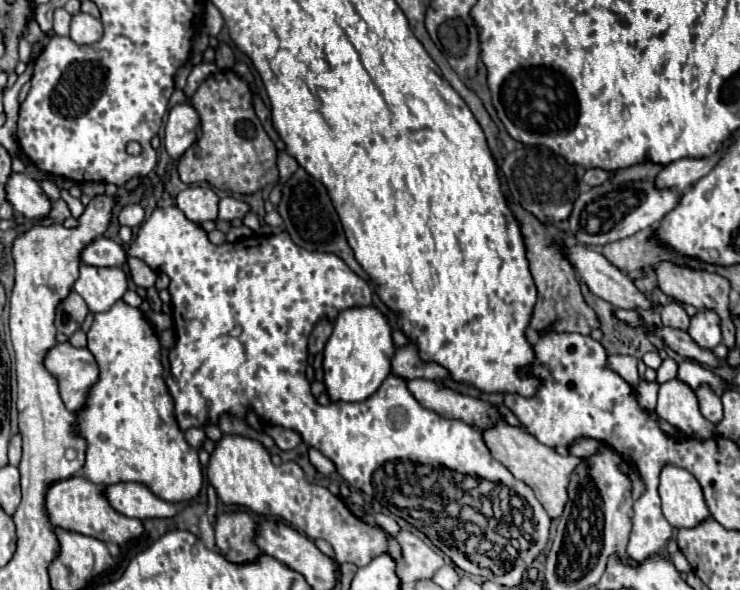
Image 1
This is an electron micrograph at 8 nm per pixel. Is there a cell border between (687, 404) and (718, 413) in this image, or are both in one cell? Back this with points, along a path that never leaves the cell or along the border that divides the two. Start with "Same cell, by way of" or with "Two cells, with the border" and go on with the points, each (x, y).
Two cells, with the border (694, 389), (702, 416), (704, 416), (706, 420), (712, 422), (712, 424), (716, 425)

